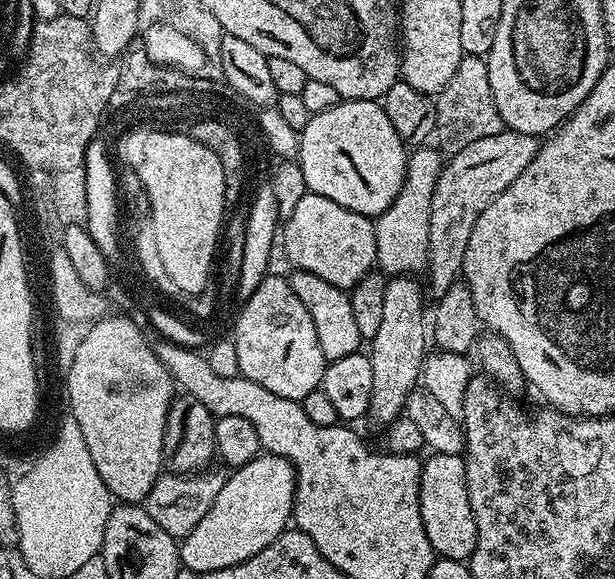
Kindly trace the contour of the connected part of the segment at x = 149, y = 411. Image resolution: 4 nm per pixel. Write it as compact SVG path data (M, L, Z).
M108 314L94 321L78 337L65 368L67 400L71 403L70 419L75 420L77 426L81 426L81 434L85 434L85 446L89 446L89 454L93 454L93 466L97 466L101 482L105 482L116 501L139 504L146 501L165 464L163 435L177 385L161 358L157 358L152 341L143 337L144 329L130 315L122 315Z

